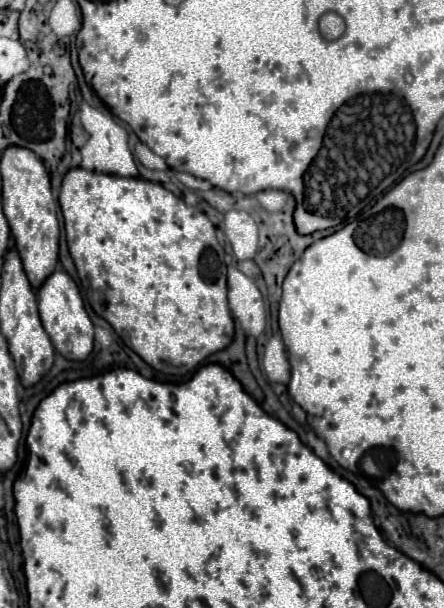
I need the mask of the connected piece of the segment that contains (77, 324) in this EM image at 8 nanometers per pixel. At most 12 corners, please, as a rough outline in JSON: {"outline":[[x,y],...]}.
{"outline":[[58,269],[38,289],[56,351],[84,361],[94,325],[76,283]]}

